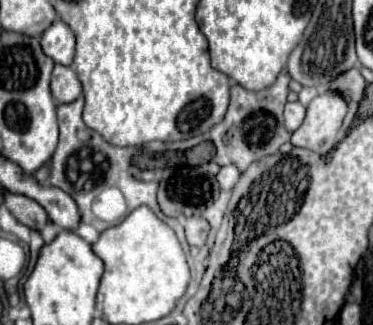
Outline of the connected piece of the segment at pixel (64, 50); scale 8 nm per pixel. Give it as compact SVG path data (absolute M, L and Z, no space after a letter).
M61 19L53 21L41 35L41 47L55 63L71 65L75 55L75 35Z

